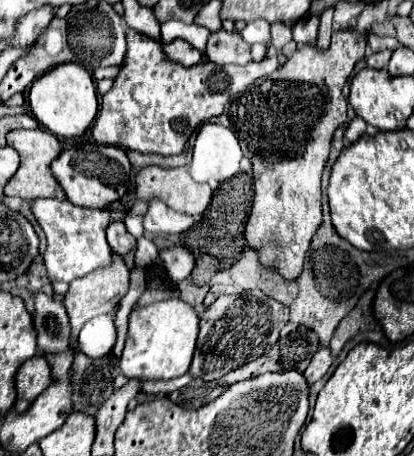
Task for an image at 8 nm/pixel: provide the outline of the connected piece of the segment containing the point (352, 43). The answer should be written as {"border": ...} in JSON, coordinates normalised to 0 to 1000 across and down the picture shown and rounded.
{"border":[[[862,66],[804,70],[800,101],[771,114],[751,101],[727,101],[713,118],[650,171],[621,175],[592,202],[563,211],[539,250],[514,268],[548,276],[577,307],[587,338],[611,355],[611,443],[592,491],[592,522],[626,548],[626,570],[645,588],[664,588],[684,610],[713,614],[732,592],[732,570],[746,531],[780,487],[775,474],[775,382],[795,342],[795,316],[814,276],[838,268],[838,219],[829,189],[848,171],[857,140],[882,127],[886,83]]]}

